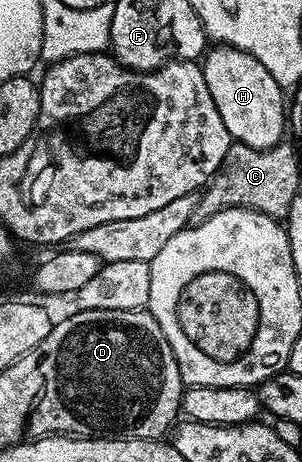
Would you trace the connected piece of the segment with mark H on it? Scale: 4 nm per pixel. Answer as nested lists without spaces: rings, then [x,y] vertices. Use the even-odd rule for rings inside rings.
[[[216,44],[208,55],[203,55],[202,69],[206,88],[210,88],[210,96],[214,100],[214,108],[218,108],[218,116],[222,116],[222,124],[226,124],[226,132],[237,142],[250,148],[268,150],[277,146],[285,137],[284,134],[284,94],[285,91],[266,72],[266,64],[262,64],[250,52],[242,52],[233,46]]]

